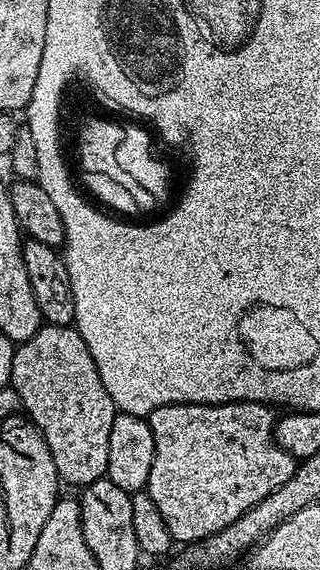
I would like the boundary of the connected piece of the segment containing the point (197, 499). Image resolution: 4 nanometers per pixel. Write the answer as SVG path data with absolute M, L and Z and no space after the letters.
M179 402L154 408L146 417L150 424L150 432L154 432L154 464L150 464L150 480L146 487L146 493L150 496L150 500L154 500L158 512L162 512L162 520L166 520L166 528L170 528L173 543L191 544L214 532L222 532L222 528L234 524L234 520L238 520L238 516L242 516L250 508L254 508L254 504L266 500L266 496L270 496L270 492L274 492L279 486L286 484L286 480L290 480L290 476L294 476L296 471L297 459L282 452L282 448L278 448L278 444L272 438L272 429L276 424L277 415L274 413L273 407L266 402L223 402L213 406Z

